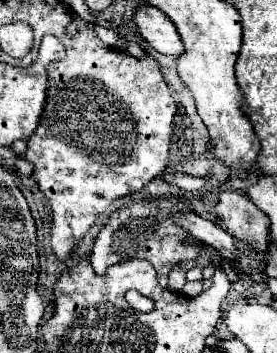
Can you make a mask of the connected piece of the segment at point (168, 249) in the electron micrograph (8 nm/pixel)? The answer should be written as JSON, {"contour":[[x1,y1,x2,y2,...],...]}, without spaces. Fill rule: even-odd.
{"contour":[[160,197,156,201,136,201,136,203,128,203,126,207,114,211,108,219,108,223,100,229,96,243,94,243,94,251,90,255,90,263,94,267,94,271,98,275,104,275,106,269,118,261,128,261,128,259,146,259,154,265,156,273,158,273,158,283,162,287,166,287,166,279,168,273,172,271,174,265,184,263,184,261,192,261,199,255,197,245,201,241,192,237,188,231,182,229,170,221,170,215,177,213,180,209,190,211,190,205,174,199,174,197],[182,240,192,240,191,245,182,245]]}

